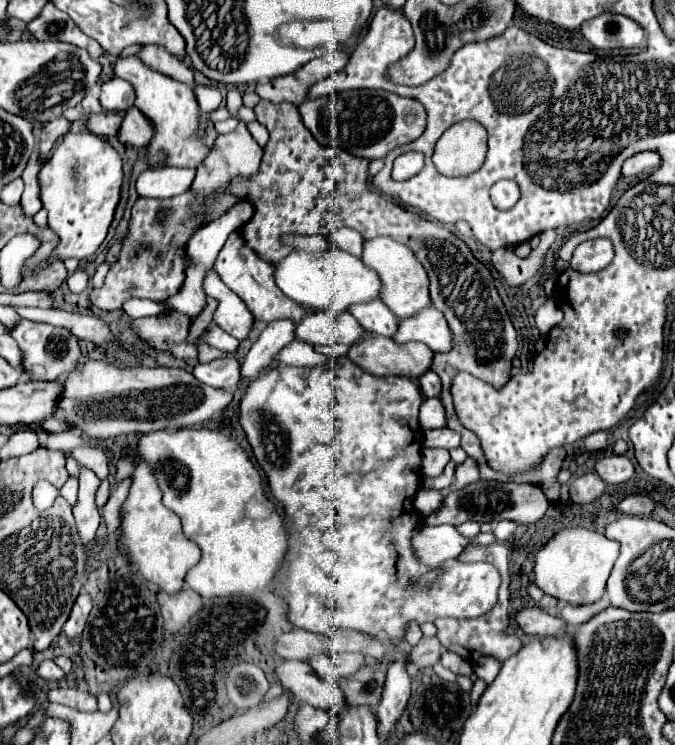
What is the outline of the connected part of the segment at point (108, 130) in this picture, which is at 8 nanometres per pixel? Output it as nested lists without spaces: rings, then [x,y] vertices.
[[[100,113],[88,117],[88,129],[100,137],[116,137],[122,125],[120,113]]]

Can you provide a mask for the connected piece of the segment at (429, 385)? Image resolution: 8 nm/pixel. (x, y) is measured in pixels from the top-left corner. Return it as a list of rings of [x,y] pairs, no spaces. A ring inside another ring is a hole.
[[[428,371],[424,373],[420,379],[420,389],[426,397],[440,397],[440,391],[442,391],[442,385],[440,385],[440,377],[434,373],[434,371]]]

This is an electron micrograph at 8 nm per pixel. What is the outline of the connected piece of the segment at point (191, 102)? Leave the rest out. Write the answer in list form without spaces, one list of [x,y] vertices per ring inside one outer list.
[[[136,55],[118,57],[114,63],[114,73],[116,73],[116,77],[126,79],[134,85],[134,89],[136,89],[136,103],[134,105],[140,111],[144,111],[144,115],[152,121],[152,125],[156,125],[156,137],[148,145],[150,161],[154,165],[196,167],[200,161],[204,161],[208,147],[196,135],[200,107],[198,107],[192,87],[146,67]]]

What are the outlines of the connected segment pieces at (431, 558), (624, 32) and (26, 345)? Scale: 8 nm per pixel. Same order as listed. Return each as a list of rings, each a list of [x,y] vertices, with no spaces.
[[[424,519],[412,535],[414,557],[430,567],[458,557],[470,539],[462,537],[454,525],[428,525]]]
[[[604,13],[596,19],[590,19],[582,25],[582,35],[594,49],[628,49],[644,45],[644,29],[624,15]]]
[[[20,319],[14,327],[6,327],[6,329],[20,345],[24,353],[24,369],[32,375],[34,381],[56,381],[60,377],[66,377],[82,357],[78,339],[70,333],[70,329],[58,329],[54,325],[34,323],[28,319]]]

